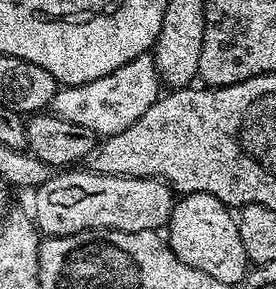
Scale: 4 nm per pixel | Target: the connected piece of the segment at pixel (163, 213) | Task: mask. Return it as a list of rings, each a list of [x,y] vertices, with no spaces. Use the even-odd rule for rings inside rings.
[[[72,168],[67,172],[53,173],[41,186],[35,187],[30,205],[30,213],[41,235],[49,238],[77,234],[83,230],[121,230],[122,232],[159,231],[167,227],[171,216],[174,191],[159,178],[127,178],[126,176],[110,176],[97,174],[91,169]]]

